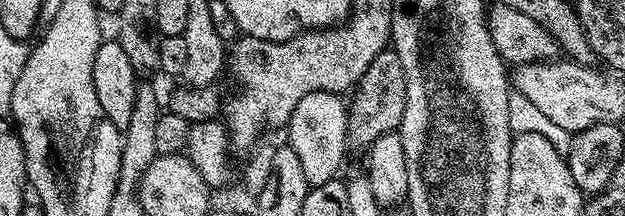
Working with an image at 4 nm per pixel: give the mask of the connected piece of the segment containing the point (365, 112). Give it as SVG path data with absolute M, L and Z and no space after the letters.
M393 49L381 51L362 74L353 95L347 108L347 136L353 146L369 147L380 137L395 132L402 124L404 101L407 100L399 55Z

